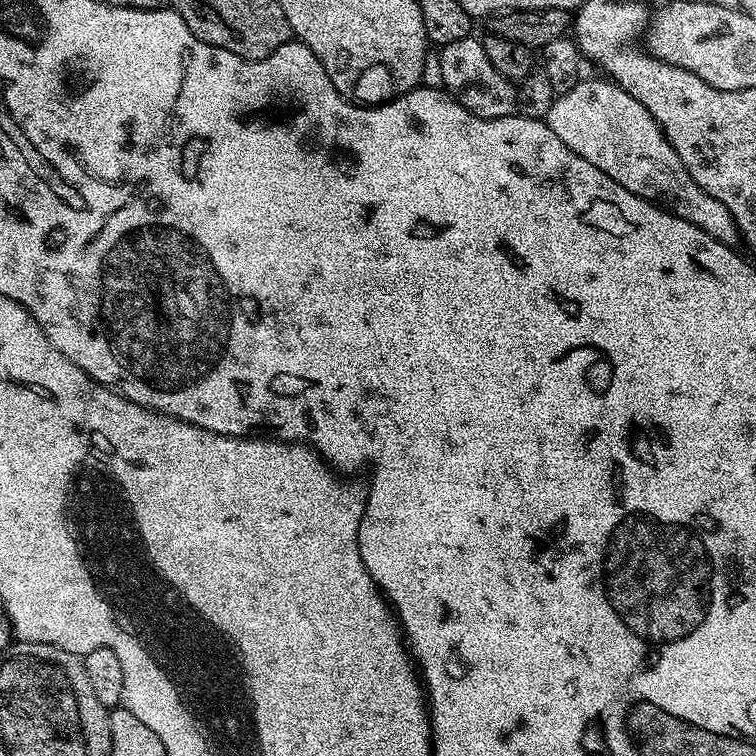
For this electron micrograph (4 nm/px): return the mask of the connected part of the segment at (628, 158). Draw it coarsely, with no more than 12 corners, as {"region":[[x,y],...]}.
{"region":[[607,78],[557,95],[554,134],[606,178],[732,246],[726,206]]}

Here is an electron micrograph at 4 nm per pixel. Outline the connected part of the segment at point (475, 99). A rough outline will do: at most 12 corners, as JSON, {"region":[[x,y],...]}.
{"region":[[475,35],[439,49],[449,96],[487,120],[517,111]]}

